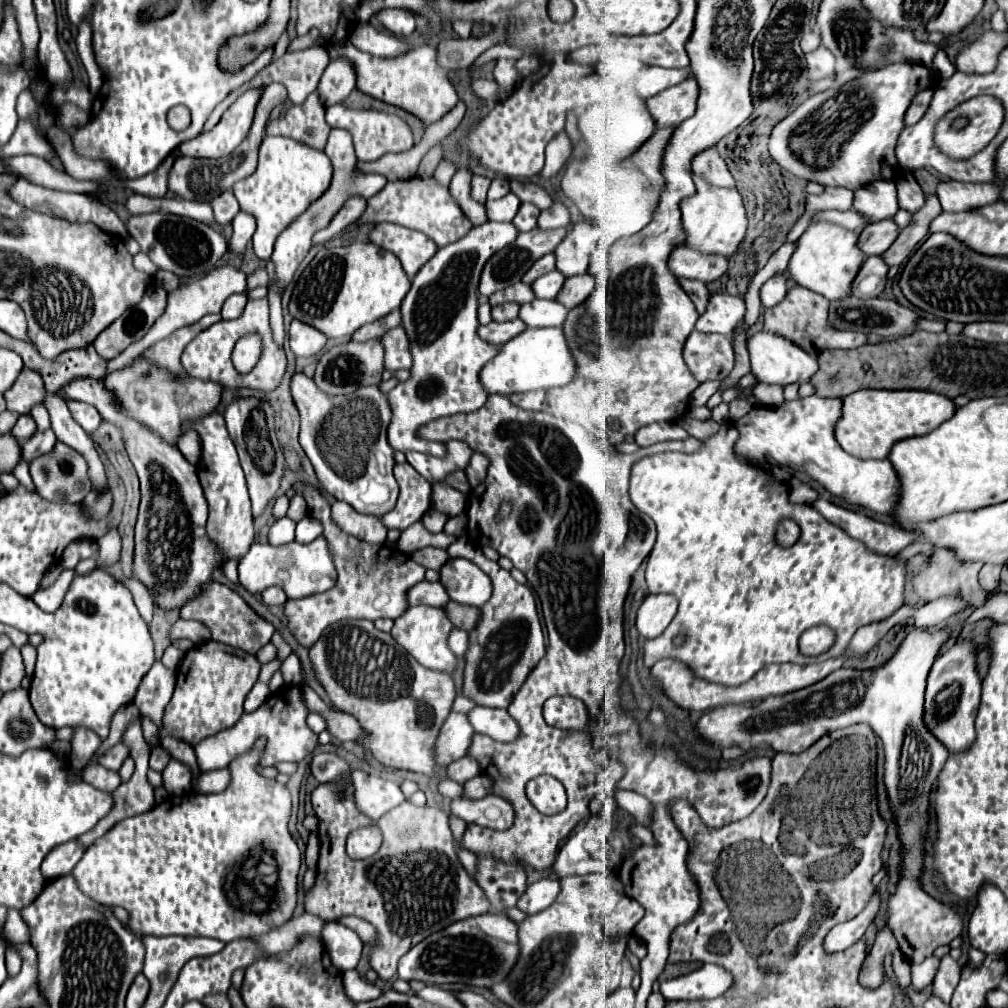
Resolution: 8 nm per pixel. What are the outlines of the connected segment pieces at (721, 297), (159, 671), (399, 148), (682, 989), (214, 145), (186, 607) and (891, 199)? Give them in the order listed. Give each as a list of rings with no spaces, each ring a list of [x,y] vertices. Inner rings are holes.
[[[713,294],[709,298],[707,310],[699,316],[695,330],[699,332],[719,332],[731,336],[735,326],[745,316],[745,300],[731,294]]]
[[[155,662],[151,670],[143,676],[133,702],[143,716],[153,718],[157,726],[161,726],[161,716],[171,700],[173,688],[175,688],[175,672],[165,668],[161,662]]]
[[[335,104],[327,108],[327,124],[333,128],[337,126],[351,132],[355,154],[361,162],[373,162],[387,152],[403,152],[413,146],[413,134],[409,126],[399,116],[393,116],[393,114],[385,114],[377,110],[351,110],[351,108],[345,108],[343,104]]]
[[[705,964],[703,968],[661,982],[661,994],[665,1000],[705,1000],[717,998],[733,986],[733,974],[721,966]]]
[[[249,88],[247,92],[243,92],[237,102],[233,102],[225,110],[213,130],[203,132],[189,142],[183,142],[183,146],[179,146],[175,154],[191,158],[221,158],[231,154],[231,150],[235,150],[245,140],[261,94],[261,88]]]
[[[205,582],[201,586],[201,590],[191,600],[187,600],[183,604],[179,618],[199,620],[201,624],[205,624],[209,628],[211,640],[227,644],[227,646],[241,648],[249,654],[257,654],[257,650],[263,648],[275,632],[275,628],[267,620],[257,616],[237,592],[233,592],[231,588],[227,588],[225,584],[219,584],[219,582]]]
[[[879,178],[863,188],[857,188],[853,208],[861,214],[867,214],[871,218],[869,222],[891,218],[899,210],[895,182]]]

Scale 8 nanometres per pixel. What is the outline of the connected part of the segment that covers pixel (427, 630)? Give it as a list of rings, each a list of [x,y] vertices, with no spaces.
[[[413,606],[413,608],[407,608],[407,612],[403,612],[399,616],[399,620],[395,620],[395,624],[391,628],[391,636],[425,668],[451,674],[455,668],[455,662],[457,662],[455,654],[449,652],[449,648],[447,648],[447,632],[451,632],[451,628],[453,628],[453,624],[447,620],[447,614],[443,612],[443,608]]]

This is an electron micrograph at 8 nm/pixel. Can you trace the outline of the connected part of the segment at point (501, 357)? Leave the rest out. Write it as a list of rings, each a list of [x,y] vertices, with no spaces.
[[[525,328],[519,336],[505,342],[495,358],[479,372],[479,382],[489,394],[515,394],[565,386],[575,376],[575,360],[567,348],[561,328]]]

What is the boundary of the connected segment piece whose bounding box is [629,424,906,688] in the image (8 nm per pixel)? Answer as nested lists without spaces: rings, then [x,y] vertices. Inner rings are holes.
[[[721,424],[721,430],[707,438],[703,448],[695,454],[685,454],[685,452],[661,452],[661,454],[653,454],[653,456],[645,456],[643,460],[639,460],[635,466],[633,466],[633,472],[631,472],[631,500],[633,504],[645,512],[647,516],[651,516],[657,524],[657,542],[649,554],[649,560],[647,560],[647,570],[645,570],[645,576],[647,576],[647,586],[649,586],[649,592],[669,592],[673,596],[677,596],[679,600],[679,610],[673,618],[673,622],[665,628],[665,632],[653,640],[647,640],[645,646],[643,646],[643,664],[645,668],[651,668],[657,660],[663,660],[663,658],[671,658],[671,660],[679,660],[683,664],[689,666],[689,670],[693,670],[693,674],[705,682],[711,682],[711,684],[721,684],[721,686],[727,686],[727,688],[733,688],[733,686],[741,686],[745,684],[747,680],[751,680],[761,668],[769,666],[769,664],[783,664],[783,662],[793,662],[793,664],[811,664],[811,658],[807,656],[801,656],[799,654],[799,648],[797,648],[797,640],[799,636],[807,630],[807,622],[821,622],[821,624],[827,624],[831,626],[835,632],[837,632],[837,642],[835,646],[825,652],[823,656],[815,658],[817,662],[821,660],[829,660],[829,658],[839,658],[839,656],[845,656],[847,652],[847,646],[849,646],[849,640],[851,636],[855,634],[857,628],[861,626],[867,626],[867,624],[873,624],[873,622],[881,622],[885,618],[889,618],[893,612],[898,610],[904,603],[904,590],[906,585],[906,563],[905,560],[899,560],[899,558],[889,558],[889,556],[881,556],[881,554],[875,554],[871,550],[865,548],[863,542],[847,536],[839,526],[831,524],[829,520],[825,520],[813,506],[799,506],[799,504],[791,504],[787,500],[787,486],[783,482],[773,482],[763,470],[751,466],[751,464],[741,464],[735,460],[735,454],[733,454],[733,444],[735,440],[739,438],[739,432],[731,426],[731,424]],[[781,520],[793,520],[801,526],[801,536],[799,540],[789,546],[789,548],[783,548],[777,544],[775,540],[775,532],[777,532],[777,524]],[[677,634],[685,634],[685,644],[683,646],[673,646],[673,638]]]

